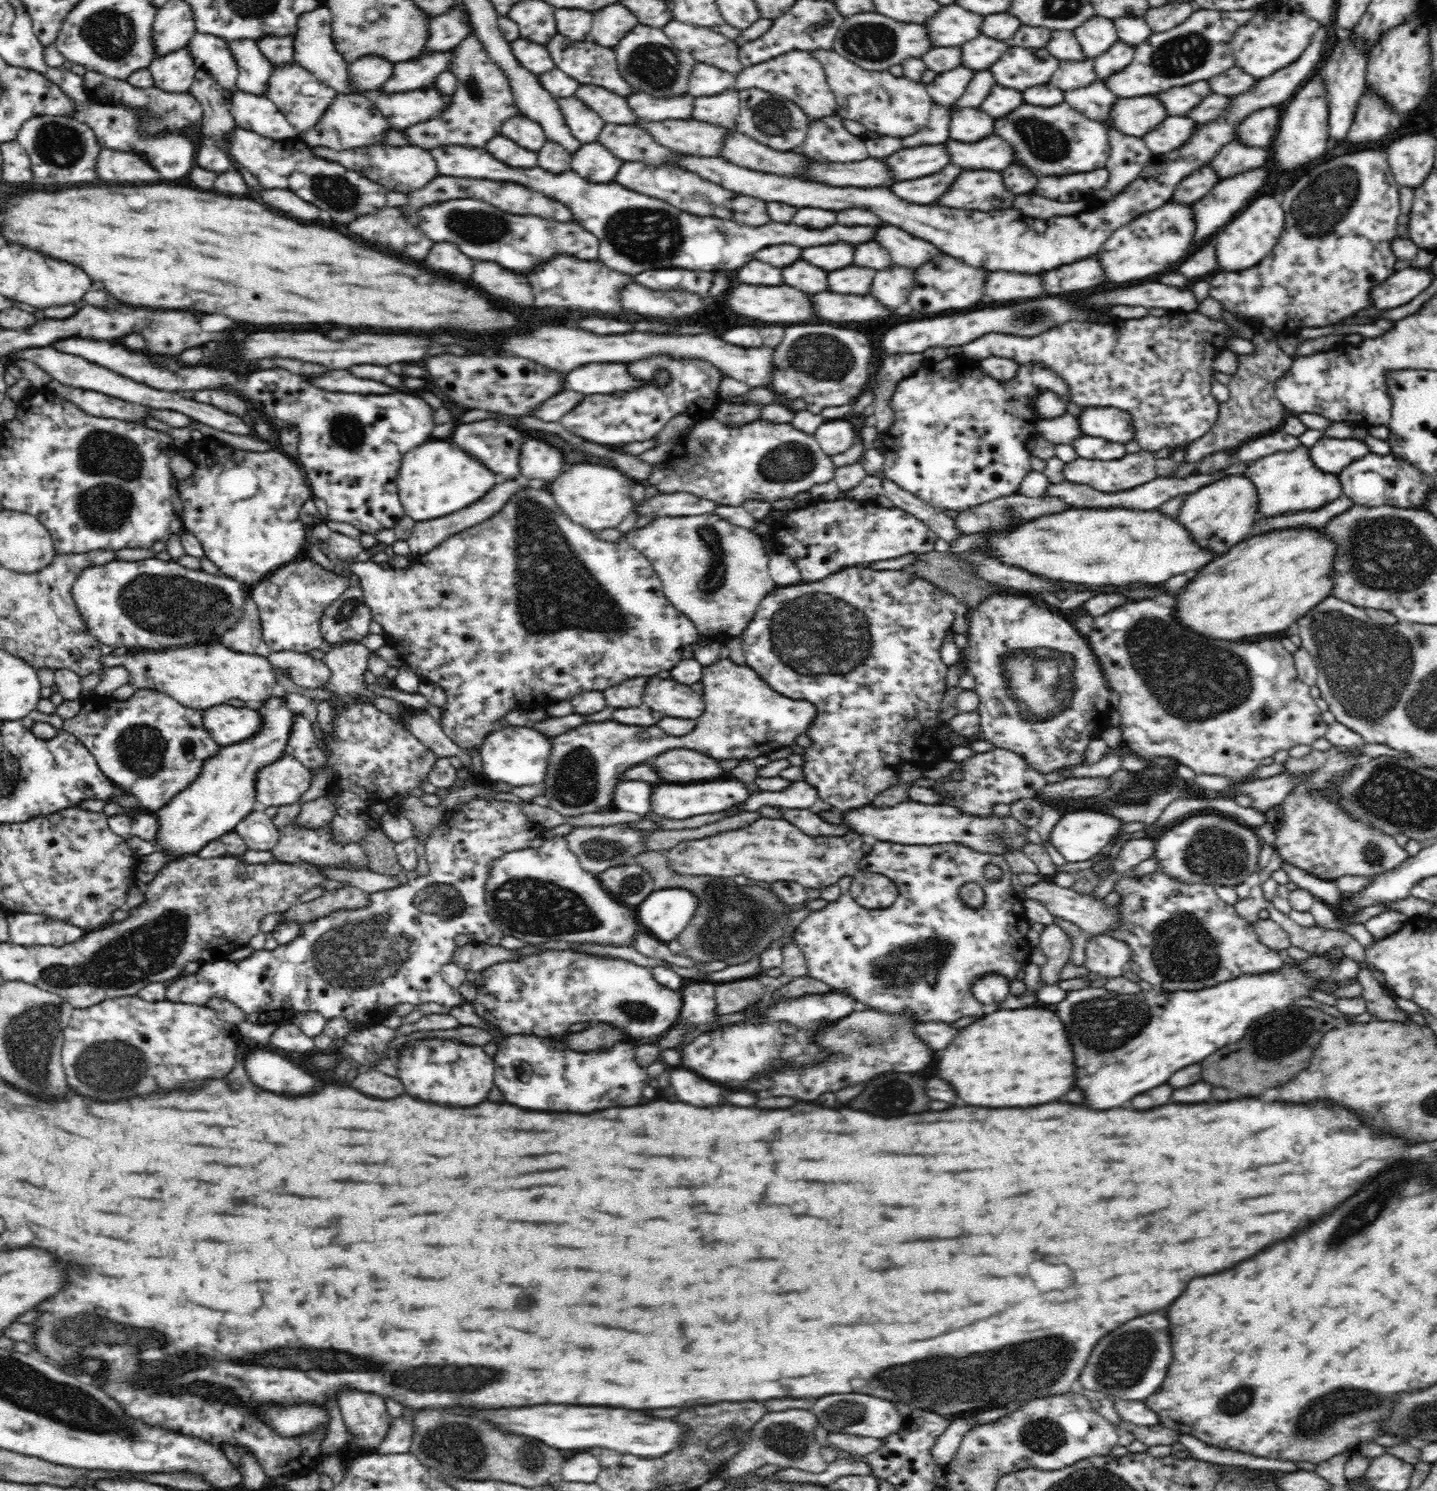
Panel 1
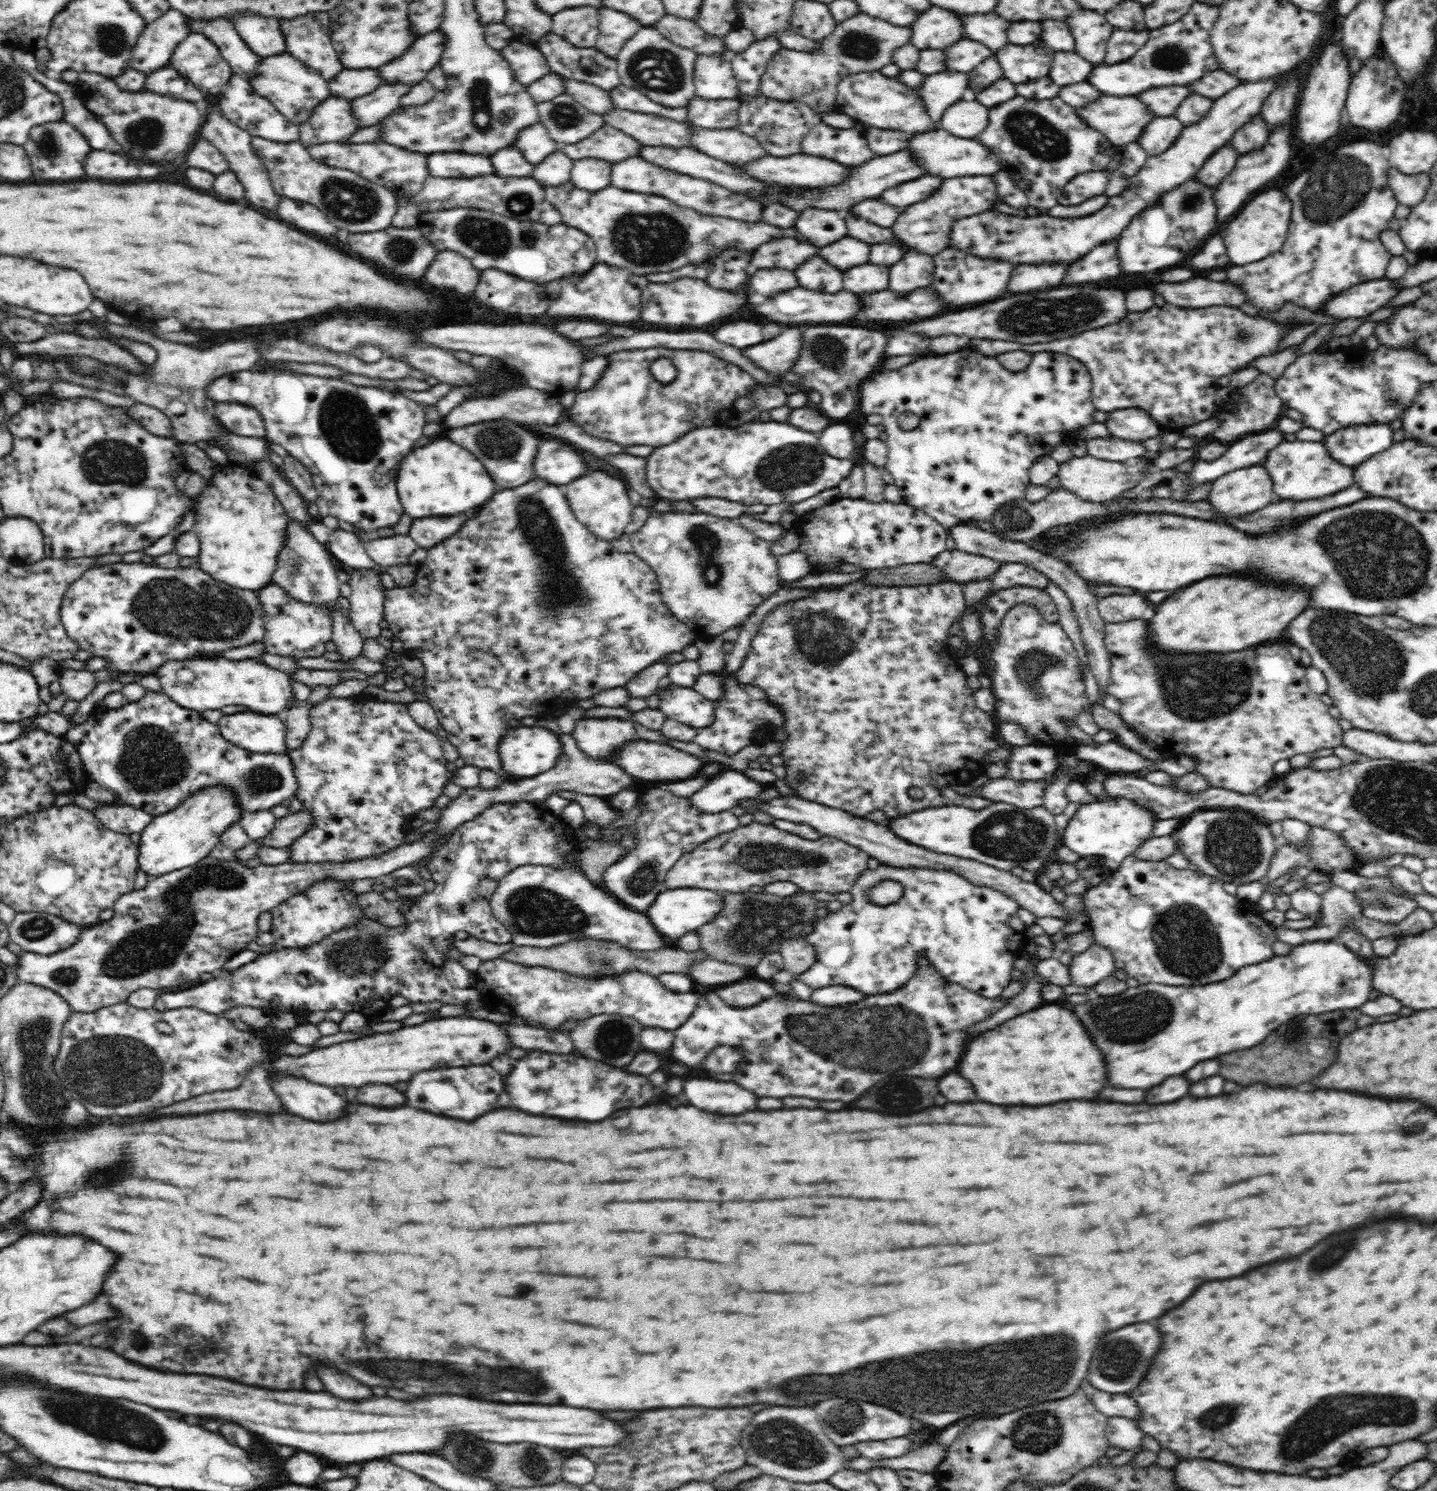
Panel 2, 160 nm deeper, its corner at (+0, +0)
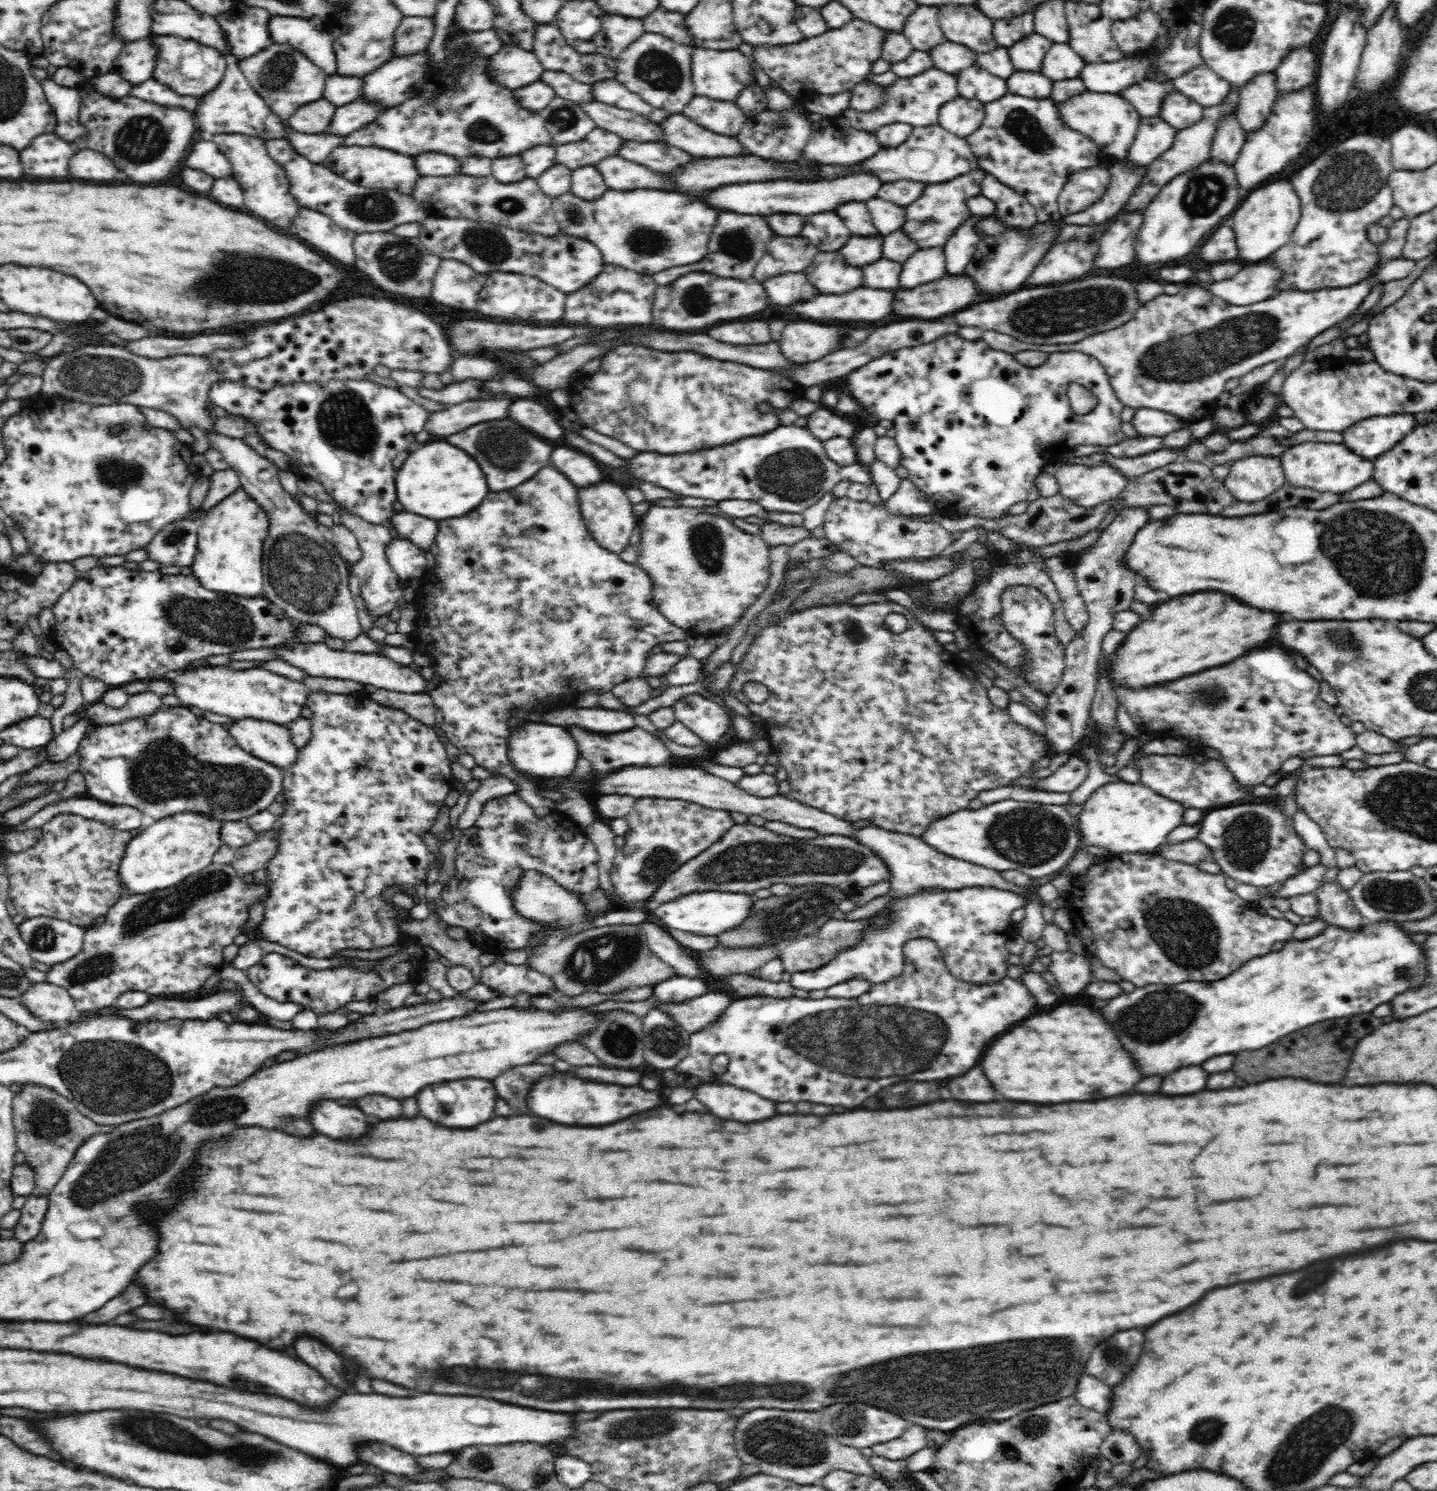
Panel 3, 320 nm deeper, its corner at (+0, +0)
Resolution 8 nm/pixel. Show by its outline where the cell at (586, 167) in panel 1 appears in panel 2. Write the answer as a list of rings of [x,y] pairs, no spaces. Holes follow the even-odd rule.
[[[585,158],[572,165],[571,181],[580,190],[595,193],[610,186],[610,164],[608,161]]]

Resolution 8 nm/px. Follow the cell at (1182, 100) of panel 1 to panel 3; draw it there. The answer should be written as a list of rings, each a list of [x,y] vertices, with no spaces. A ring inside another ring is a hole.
[[[1144,80],[1136,86],[1126,88],[1120,92],[1122,98],[1126,98],[1138,112],[1140,116],[1156,116],[1160,112],[1160,104],[1168,92],[1174,91],[1175,88],[1170,83],[1160,84],[1152,80]]]

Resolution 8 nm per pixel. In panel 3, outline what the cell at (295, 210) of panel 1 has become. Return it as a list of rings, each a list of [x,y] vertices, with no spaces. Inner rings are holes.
[[[302,207],[288,232],[346,266],[356,260],[354,239],[358,233],[332,223],[325,214]]]

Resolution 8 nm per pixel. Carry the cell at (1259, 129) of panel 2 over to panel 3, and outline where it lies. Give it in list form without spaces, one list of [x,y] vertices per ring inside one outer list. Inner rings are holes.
[[[1275,71],[1260,72],[1246,85],[1237,87],[1237,117],[1244,132],[1252,132],[1264,124],[1279,94]]]

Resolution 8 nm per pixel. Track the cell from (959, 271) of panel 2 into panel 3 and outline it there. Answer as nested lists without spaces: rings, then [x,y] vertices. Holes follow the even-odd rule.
[[[1061,221],[1037,222],[1028,230],[1007,228],[1002,235],[990,237],[984,235],[977,244],[971,261],[966,265],[966,274],[974,278],[978,288],[988,297],[988,294],[1002,294],[1018,290],[1026,284],[1029,274],[1040,264],[1040,258],[1052,249],[1052,242],[1057,241],[1060,230],[1065,223]]]

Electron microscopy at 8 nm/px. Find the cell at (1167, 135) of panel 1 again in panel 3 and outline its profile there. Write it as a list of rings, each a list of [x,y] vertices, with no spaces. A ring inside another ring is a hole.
[[[1159,116],[1142,118],[1126,159],[1143,168],[1158,160],[1172,145],[1177,130]]]

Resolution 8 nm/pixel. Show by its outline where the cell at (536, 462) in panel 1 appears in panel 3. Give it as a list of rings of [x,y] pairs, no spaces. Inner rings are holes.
[[[556,448],[550,463],[562,474],[566,474],[568,480],[572,480],[576,486],[588,488],[592,484],[602,482],[602,470],[598,468],[598,464],[580,452],[574,452],[568,448]]]

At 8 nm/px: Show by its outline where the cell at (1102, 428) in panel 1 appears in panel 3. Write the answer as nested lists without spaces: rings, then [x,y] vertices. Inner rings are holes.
[[[1137,409],[1132,423],[1136,425],[1136,430],[1140,433],[1139,436],[1158,436],[1162,438],[1190,426],[1186,422],[1182,422],[1181,416],[1154,409]]]

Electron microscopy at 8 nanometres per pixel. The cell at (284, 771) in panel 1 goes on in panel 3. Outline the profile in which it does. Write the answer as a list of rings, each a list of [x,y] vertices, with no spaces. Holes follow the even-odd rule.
[[[164,706],[162,710],[159,710],[157,713],[154,713],[149,717],[127,720],[126,722],[115,725],[96,726],[90,737],[81,739],[77,751],[80,753],[81,758],[79,771],[84,775],[87,791],[94,799],[110,803],[111,805],[128,805],[137,808],[142,814],[147,814],[156,821],[183,812],[194,812],[208,815],[208,817],[214,817],[222,822],[239,821],[247,819],[257,812],[266,810],[266,808],[274,802],[276,795],[283,792],[283,770],[280,770],[278,767],[268,762],[264,762],[263,760],[248,754],[245,750],[242,750],[237,745],[234,737],[220,723],[209,722],[203,717],[197,717],[183,706],[176,706],[176,708]]]

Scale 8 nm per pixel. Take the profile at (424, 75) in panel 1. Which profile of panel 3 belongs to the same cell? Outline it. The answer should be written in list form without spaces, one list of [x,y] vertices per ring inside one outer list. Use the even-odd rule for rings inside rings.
[[[362,98],[356,99],[350,104],[336,107],[330,124],[326,130],[320,130],[320,135],[336,135],[345,137],[362,126],[370,124],[383,110],[376,103],[368,103]]]

